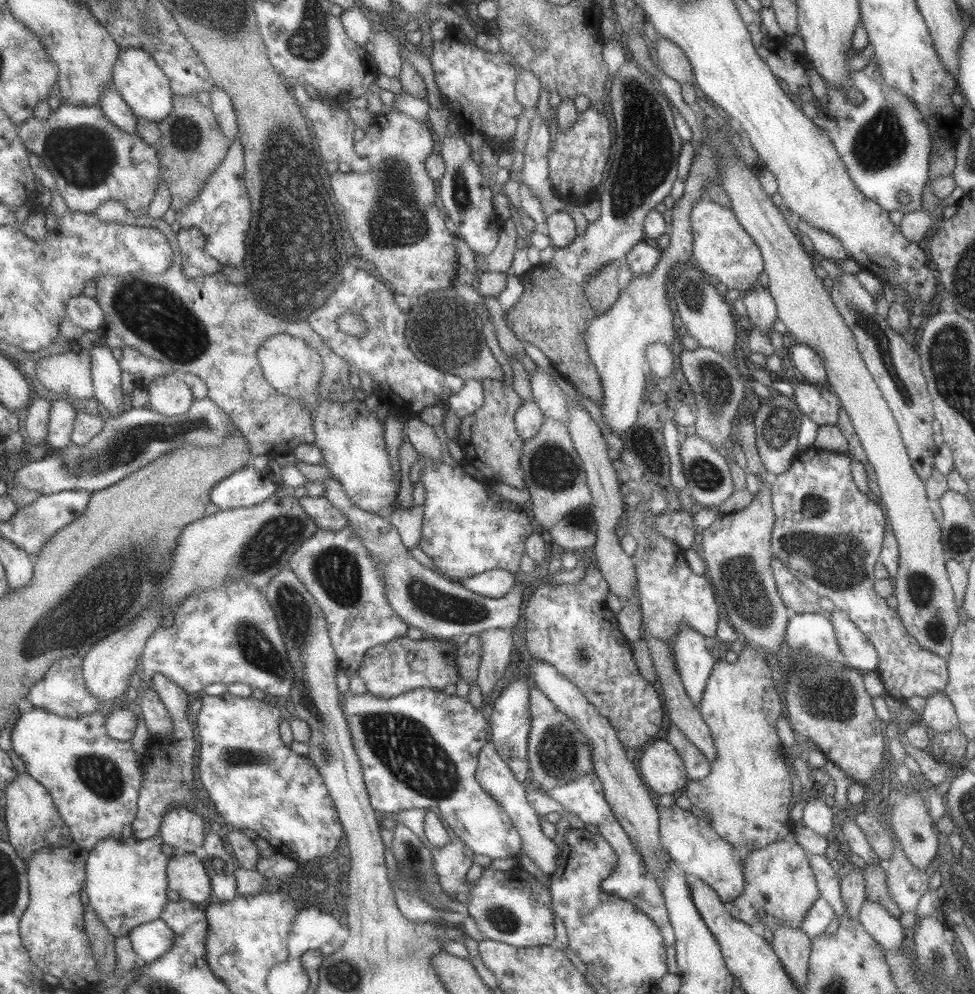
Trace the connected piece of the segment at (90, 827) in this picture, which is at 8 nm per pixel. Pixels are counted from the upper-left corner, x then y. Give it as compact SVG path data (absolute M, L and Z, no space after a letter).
M36 707L33 708L31 712L23 712L23 714L18 716L15 728L13 728L12 744L17 754L24 760L27 773L33 776L40 784L50 789L50 793L54 798L54 804L57 806L63 820L66 820L67 824L70 825L71 834L74 837L75 843L79 844L79 846L91 851L92 848L95 848L103 839L123 839L134 834L134 822L138 818L138 803L143 788L142 769L140 768L133 742L114 740L114 738L110 736L107 713L95 711L83 717L69 718L49 712L44 707Z

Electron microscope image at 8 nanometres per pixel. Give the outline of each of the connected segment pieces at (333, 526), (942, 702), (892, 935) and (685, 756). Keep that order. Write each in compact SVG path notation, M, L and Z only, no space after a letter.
M323 494L319 497L305 495L300 503L306 508L307 514L315 519L317 528L339 531L350 524L349 517Z
M939 691L924 699L925 705L920 714L920 723L927 726L929 732L945 732L958 728L956 712L945 693Z
M863 901L856 919L862 924L865 932L877 941L881 950L893 951L902 946L903 927L901 927L899 919L889 915L887 909L881 904Z
M670 723L665 740L673 746L684 765L688 781L699 781L710 772L710 764L691 742L685 739L683 732Z

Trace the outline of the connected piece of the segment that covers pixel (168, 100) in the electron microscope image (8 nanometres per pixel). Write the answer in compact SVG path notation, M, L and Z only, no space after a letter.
M143 47L122 49L119 62L114 67L114 85L122 93L123 98L130 104L138 118L163 122L174 110L174 92L170 78L159 67L158 61L151 52Z

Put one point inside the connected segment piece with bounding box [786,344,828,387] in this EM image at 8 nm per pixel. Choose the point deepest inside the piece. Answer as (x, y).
(805, 360)

